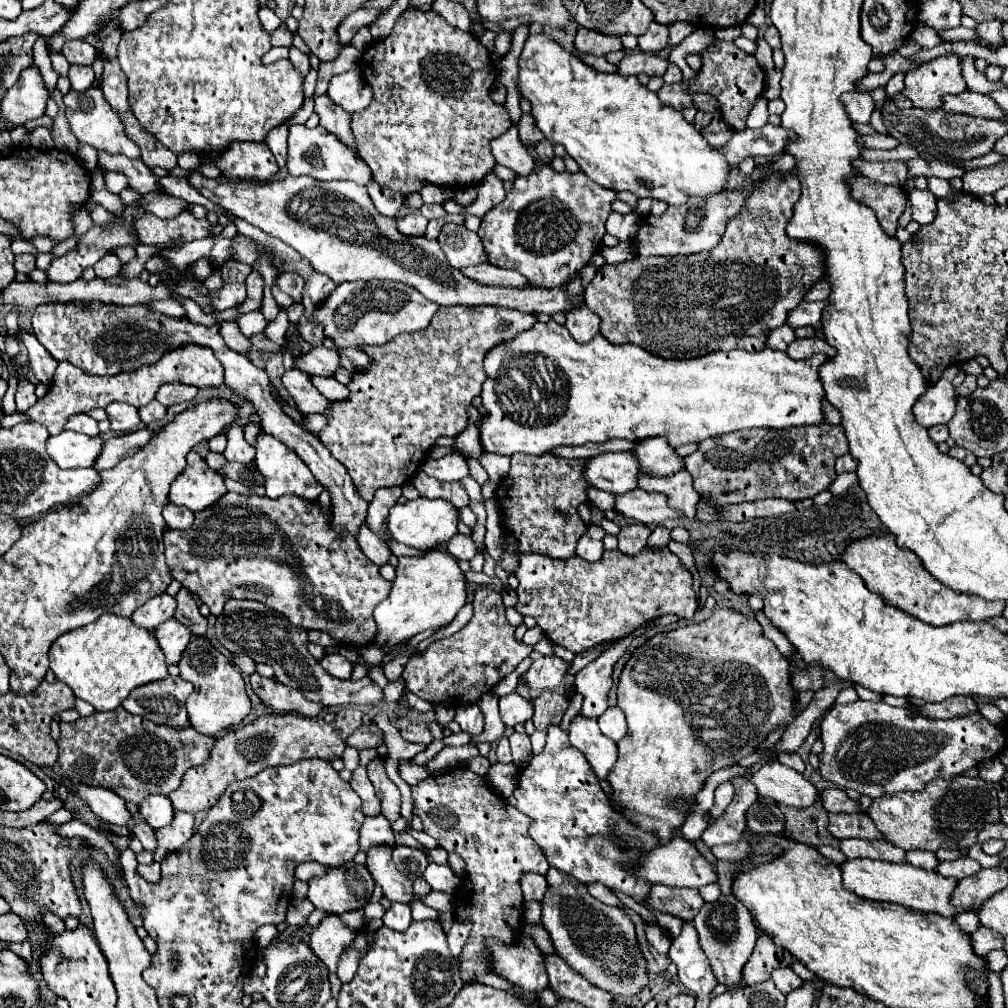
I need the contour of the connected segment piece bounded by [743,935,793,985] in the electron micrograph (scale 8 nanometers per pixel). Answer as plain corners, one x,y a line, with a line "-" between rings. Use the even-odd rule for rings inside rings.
761,935
757,939
757,945
755,945
751,959
743,967
743,981
745,981
745,985
761,983
761,981
771,977
773,969
787,967
787,965
791,965
791,961
793,961
791,953
787,953
785,949
779,949
771,941
771,937

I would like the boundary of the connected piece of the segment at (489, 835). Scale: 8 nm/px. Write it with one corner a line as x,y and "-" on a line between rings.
451,769
451,773
433,775
421,783
417,783
415,787
411,787
411,797
413,797
413,815
417,815
423,821
425,833
431,835
433,839
437,839
445,851
455,851
457,855
461,855
467,865
467,879
459,885
459,889
455,891
455,897
453,897
453,913
455,913
455,917
473,921
471,935
461,951
461,967
459,967
463,981
469,983
473,979
473,975
489,973
487,965
491,965
491,957
483,949
483,939
499,937
499,939
503,939
503,943
513,945
515,937
521,935
523,895
519,889
519,877
523,875
523,871
533,871
533,873
545,875
549,869
549,863
547,863
543,851
539,849
539,845
535,845
535,841
531,841
531,837
527,833
527,825
531,825
527,821
527,815
519,813
515,807
511,807
507,801
503,801
487,785
487,779
475,775
469,769

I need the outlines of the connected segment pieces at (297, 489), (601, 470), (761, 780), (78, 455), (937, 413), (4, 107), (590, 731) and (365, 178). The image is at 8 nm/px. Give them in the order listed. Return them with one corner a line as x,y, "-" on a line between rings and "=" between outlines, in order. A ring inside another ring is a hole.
261,435
257,439
257,457
255,457
255,465
259,469
259,473
265,479
265,495
271,499
279,499
285,493
297,495
309,503
315,503
317,497
321,495
323,487
315,481
313,473
307,469
307,465
303,465
303,461
299,461
299,457
295,457
295,453
291,453
291,449
287,449
287,445
283,445
281,441
275,441
275,437
267,437
=
603,453
587,461
585,477
601,491
627,493
637,489
639,461
633,453
=
767,761
755,775
753,785
757,791
777,803
805,809
819,799
819,791
801,773
785,767
783,763
=
63,431
47,441
47,453
61,469
93,467
101,449
101,437
89,437
75,431
=
949,365
941,379
931,385
921,399
915,403
913,413
919,425
925,429
941,423
949,423
951,417
955,415
955,393
953,393
953,377
959,373
959,365
=
35,65
27,67
19,81
5,93
1,101
1,117
13,125
23,125
45,113
49,91
=
577,713
569,727
569,741
587,757
595,775
605,781
607,773
617,761
617,745
615,741
603,737
597,719
=
289,125
287,171
291,175
307,175
317,181
347,179
359,185
367,185
373,177
369,165
351,147
339,143
339,139
321,125
315,129
307,129
305,125

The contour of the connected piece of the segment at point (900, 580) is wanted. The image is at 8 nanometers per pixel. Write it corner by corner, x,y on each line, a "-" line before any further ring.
891,533
871,535
849,543
841,555
841,561
865,581
869,591
881,595
883,601
887,601
887,605
911,613
929,625
939,627
955,621
987,621
1003,613
1003,601
983,601
981,597
975,597
971,593
959,593
943,585
941,581
935,581
935,577
931,577
923,569
915,553
897,547
895,537

